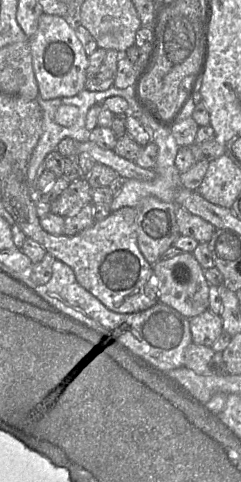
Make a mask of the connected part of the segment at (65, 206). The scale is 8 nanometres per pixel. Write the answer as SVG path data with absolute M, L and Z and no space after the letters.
M86 179L70 182L68 187L51 202L51 213L67 217L92 203L92 188Z

